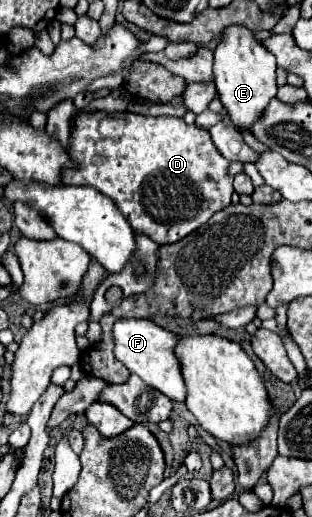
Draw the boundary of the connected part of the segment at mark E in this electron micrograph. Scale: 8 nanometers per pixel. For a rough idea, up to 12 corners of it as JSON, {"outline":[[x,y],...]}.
{"outline":[[229,26],[213,62],[217,96],[251,132],[275,98],[275,56]]}

